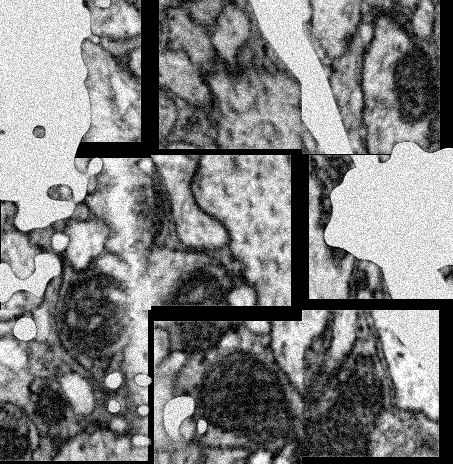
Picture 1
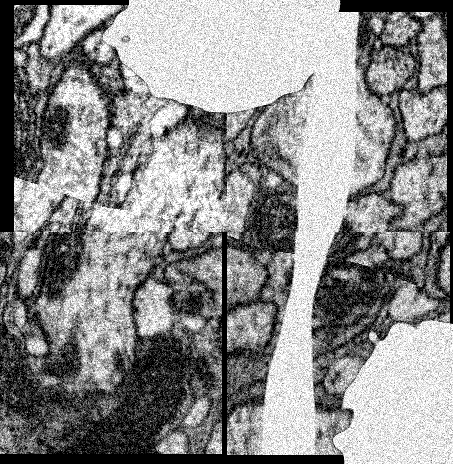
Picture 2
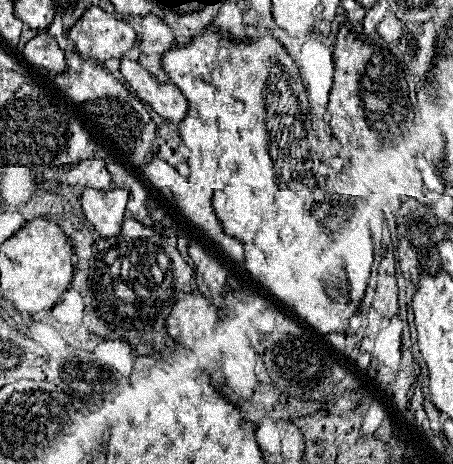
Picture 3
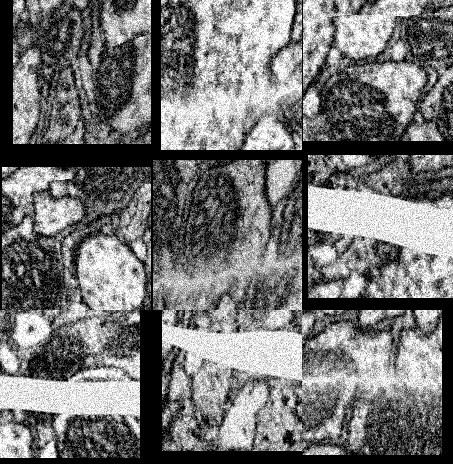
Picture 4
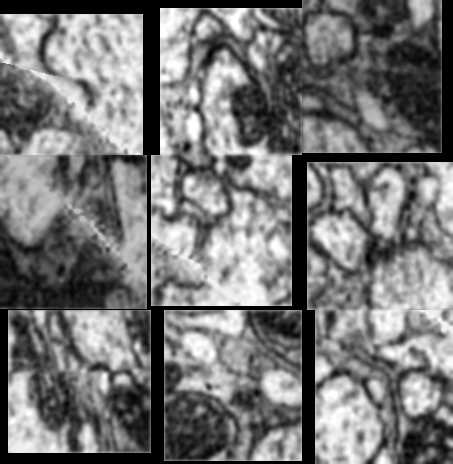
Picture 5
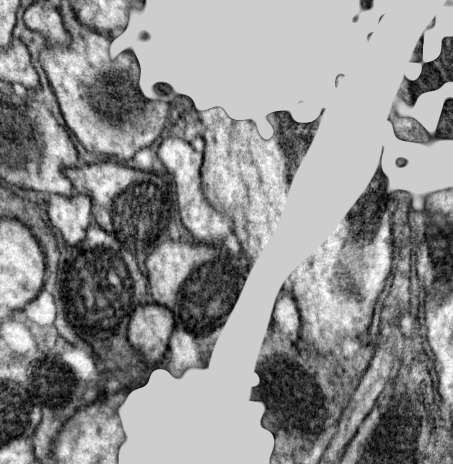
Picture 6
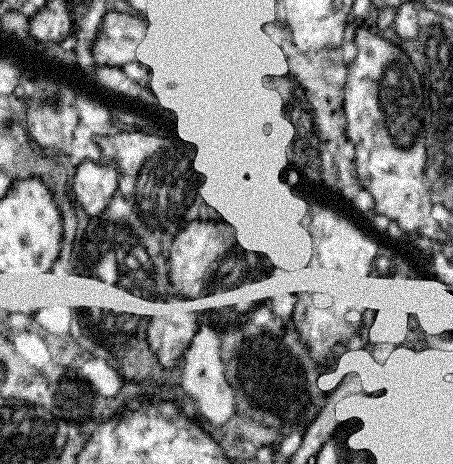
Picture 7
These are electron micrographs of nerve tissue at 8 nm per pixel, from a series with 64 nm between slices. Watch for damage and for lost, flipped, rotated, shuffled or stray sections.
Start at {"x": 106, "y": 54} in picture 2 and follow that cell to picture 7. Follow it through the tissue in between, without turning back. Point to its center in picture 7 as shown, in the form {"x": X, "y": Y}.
{"x": 363, "y": 11}

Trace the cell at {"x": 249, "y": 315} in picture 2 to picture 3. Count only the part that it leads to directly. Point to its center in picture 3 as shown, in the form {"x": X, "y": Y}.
{"x": 193, "y": 318}

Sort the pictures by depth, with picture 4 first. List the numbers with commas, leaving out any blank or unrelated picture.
4, 3, 6, 7, 1, 5, 2

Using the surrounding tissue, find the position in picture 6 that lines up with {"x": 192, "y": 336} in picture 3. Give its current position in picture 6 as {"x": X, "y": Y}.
{"x": 149, "y": 342}

